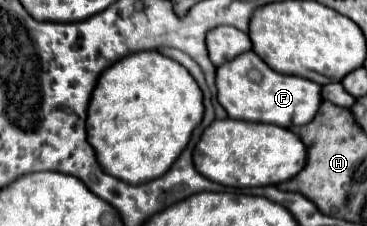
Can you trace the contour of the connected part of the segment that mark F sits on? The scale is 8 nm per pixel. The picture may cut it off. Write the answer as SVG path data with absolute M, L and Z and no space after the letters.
M253 50L235 56L231 62L225 62L217 68L217 100L235 120L251 120L251 122L267 122L279 124L283 128L301 126L313 120L321 104L321 86L299 78L287 76L271 70Z

